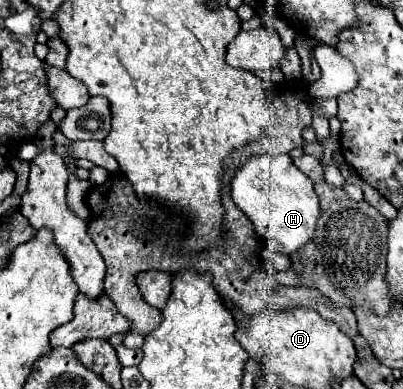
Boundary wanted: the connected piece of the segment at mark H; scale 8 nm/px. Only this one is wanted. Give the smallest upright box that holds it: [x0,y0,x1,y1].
[231,153,319,253]

